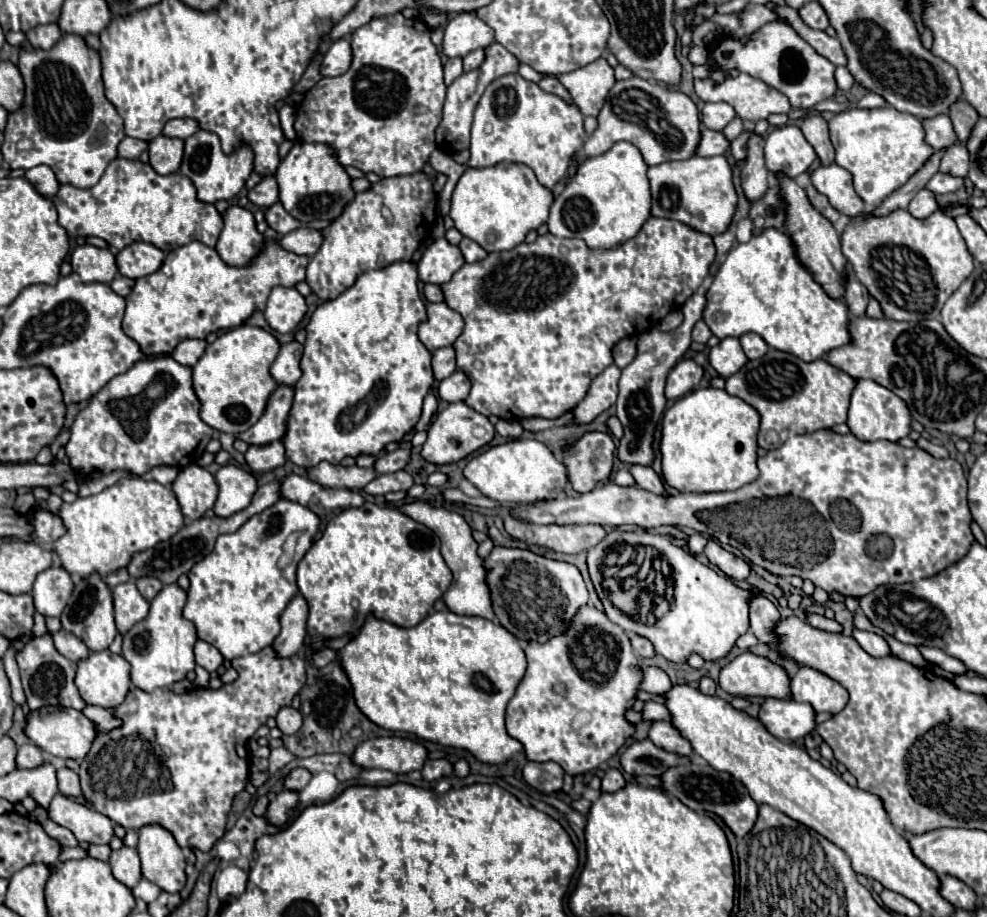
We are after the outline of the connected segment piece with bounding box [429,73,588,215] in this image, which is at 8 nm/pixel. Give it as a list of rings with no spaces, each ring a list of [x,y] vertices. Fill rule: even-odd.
[[[518,73],[498,77],[486,87],[474,111],[470,161],[460,165],[453,161],[450,154],[438,148],[430,155],[429,164],[433,170],[448,175],[448,181],[438,195],[440,215],[448,213],[452,189],[460,179],[462,171],[466,171],[468,167],[494,167],[504,161],[524,163],[534,171],[540,185],[552,189],[558,181],[566,177],[566,171],[574,161],[576,153],[582,149],[586,135],[588,133],[584,129],[584,115],[574,103],[542,91],[536,83],[522,79]]]

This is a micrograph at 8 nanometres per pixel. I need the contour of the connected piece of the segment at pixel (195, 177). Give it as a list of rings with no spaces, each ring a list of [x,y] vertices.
[[[196,131],[192,137],[184,141],[184,159],[180,165],[180,173],[186,175],[198,189],[198,199],[206,203],[214,203],[220,199],[232,199],[244,187],[246,179],[252,173],[254,151],[250,147],[238,147],[234,155],[226,155],[218,143],[218,135],[212,131]]]

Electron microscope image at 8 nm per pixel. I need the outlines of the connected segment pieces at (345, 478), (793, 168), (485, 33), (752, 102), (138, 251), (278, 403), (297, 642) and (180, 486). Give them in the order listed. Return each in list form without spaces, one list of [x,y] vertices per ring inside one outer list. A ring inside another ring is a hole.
[[[322,461],[320,465],[308,469],[308,477],[324,487],[344,487],[344,489],[364,489],[366,483],[374,481],[378,473],[374,467],[342,467]]]
[[[796,125],[774,129],[764,141],[764,155],[766,167],[772,175],[782,173],[790,179],[796,179],[816,161],[812,145],[804,139],[800,127]]]
[[[466,11],[448,21],[444,29],[442,53],[448,57],[464,57],[466,53],[478,47],[488,47],[490,43],[494,43],[494,31],[482,23],[476,13]]]
[[[740,73],[736,79],[726,79],[722,85],[714,85],[710,79],[696,79],[694,81],[696,95],[702,101],[724,101],[736,109],[736,115],[746,123],[756,123],[758,119],[768,119],[774,113],[788,113],[790,101],[780,91],[774,91],[774,87],[766,87],[762,79],[754,79],[752,75]]]
[[[142,241],[132,243],[116,253],[118,271],[130,279],[152,275],[154,271],[160,269],[162,261],[164,261],[164,253],[158,247]]]
[[[278,385],[278,389],[272,393],[268,407],[260,421],[248,429],[248,437],[242,439],[250,445],[266,445],[276,439],[282,439],[286,433],[286,419],[290,415],[290,407],[294,401],[294,387],[290,385]]]
[[[296,595],[284,609],[284,613],[280,617],[282,631],[272,643],[272,647],[278,651],[278,655],[292,657],[302,651],[302,643],[306,637],[306,611],[308,611],[308,607],[306,607],[306,599],[302,599],[302,595]]]
[[[196,463],[178,473],[172,491],[188,521],[204,517],[218,499],[218,483],[214,483],[214,475]]]

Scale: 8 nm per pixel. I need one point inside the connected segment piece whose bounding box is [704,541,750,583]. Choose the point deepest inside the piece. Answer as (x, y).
(735, 567)

